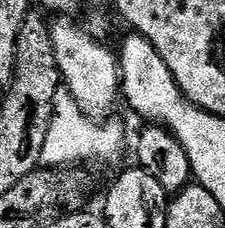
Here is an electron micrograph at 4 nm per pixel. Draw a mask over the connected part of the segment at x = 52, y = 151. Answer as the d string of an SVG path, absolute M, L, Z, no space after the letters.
M61 86L54 100L53 119L48 135L45 136L40 165L50 169L91 164L87 162L97 162L105 166L117 165L123 158L125 148L122 142L125 138L125 128L122 122L115 119L115 116L100 121L103 122L100 125L95 122L98 121L90 120L73 100L67 88Z

